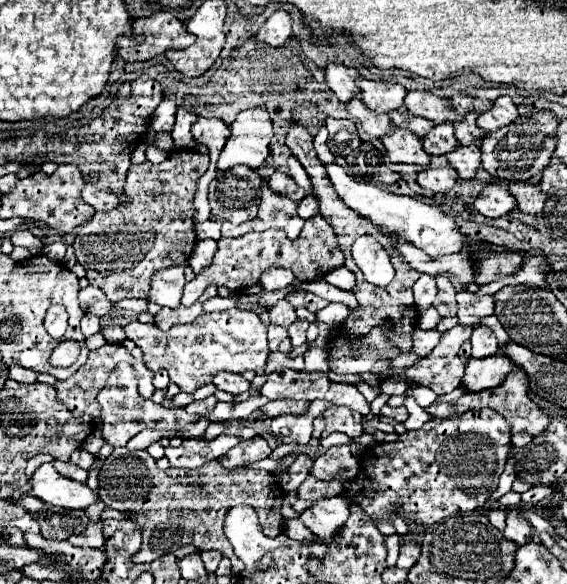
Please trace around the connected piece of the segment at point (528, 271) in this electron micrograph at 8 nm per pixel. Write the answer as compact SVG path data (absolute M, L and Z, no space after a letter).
M527 254L521 270L515 272L515 274L511 274L511 276L507 276L507 278L503 278L503 280L499 280L497 284L499 284L499 288L501 288L503 284L533 284L533 286L541 284L541 286L543 286L543 284L545 284L547 264L549 264L549 262L547 262L545 256Z

